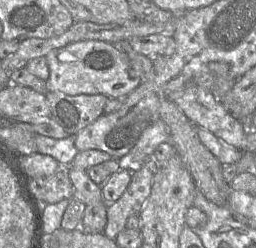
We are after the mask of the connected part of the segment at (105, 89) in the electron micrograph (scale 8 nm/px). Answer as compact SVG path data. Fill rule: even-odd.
M84 40L54 49L45 55L49 67L47 91L63 92L70 96L105 95L123 99L141 83L131 78L123 54L111 43L100 40Z

